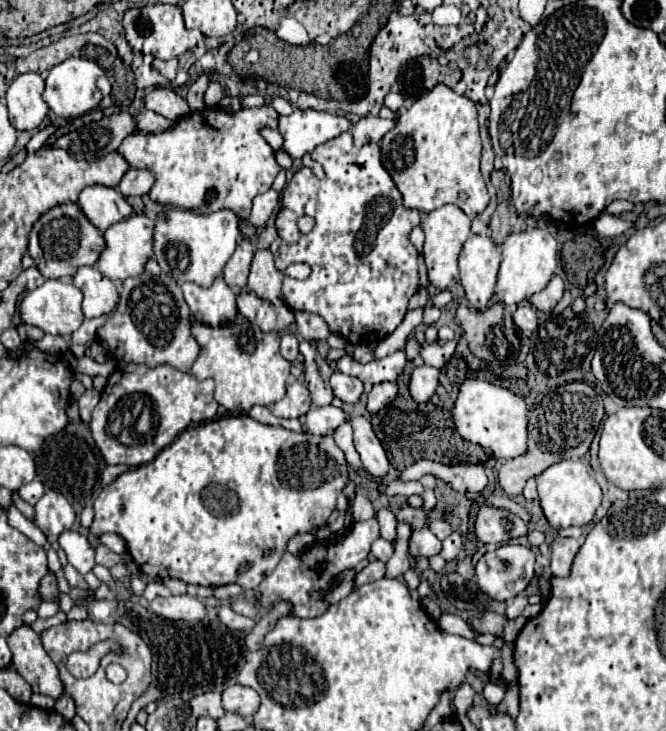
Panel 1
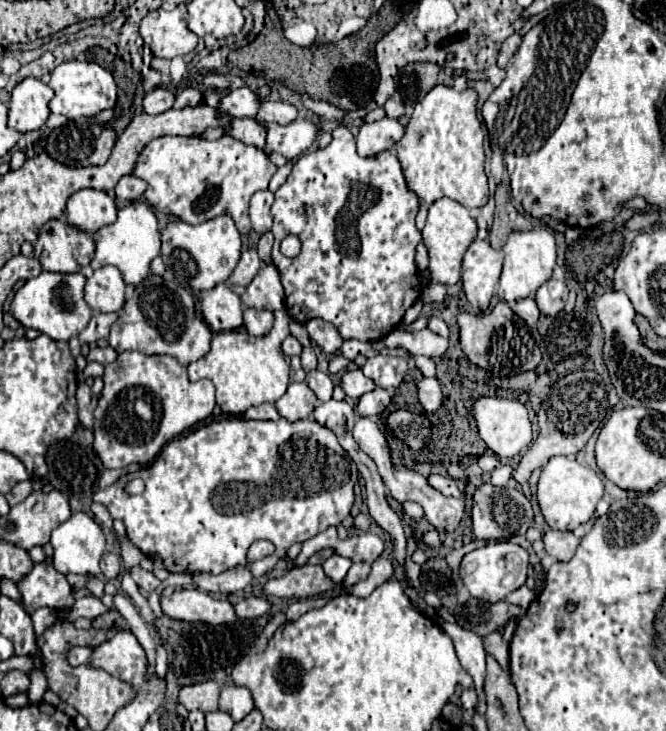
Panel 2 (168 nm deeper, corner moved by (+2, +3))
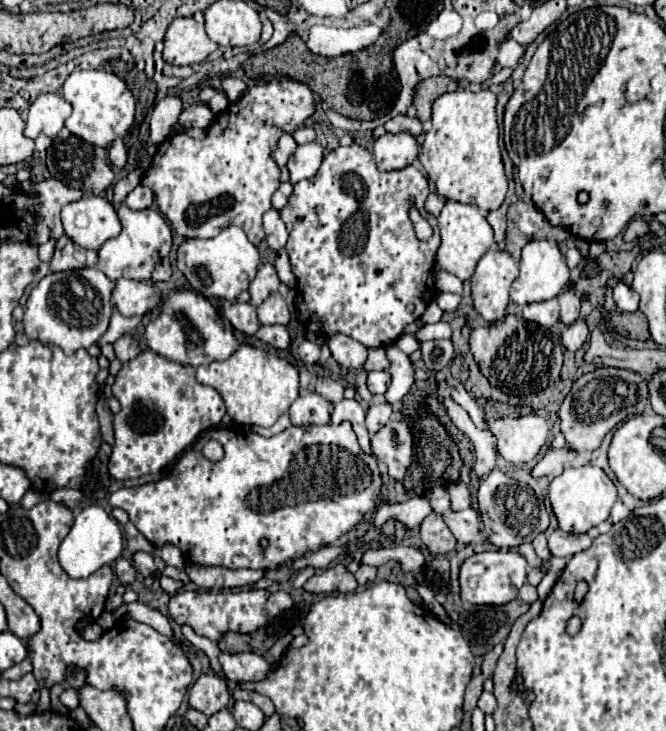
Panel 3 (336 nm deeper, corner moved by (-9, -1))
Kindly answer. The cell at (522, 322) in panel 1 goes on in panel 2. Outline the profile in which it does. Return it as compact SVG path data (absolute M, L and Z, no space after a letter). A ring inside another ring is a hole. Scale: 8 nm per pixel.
M523 298L521 302L517 302L515 308L513 308L513 312L515 312L519 318L523 318L523 320L527 322L527 327L531 329L535 328L539 314L541 314L533 298Z

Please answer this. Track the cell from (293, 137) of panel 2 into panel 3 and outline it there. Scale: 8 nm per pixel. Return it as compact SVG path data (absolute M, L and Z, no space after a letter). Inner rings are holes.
M310 142L304 146L296 148L296 154L288 160L288 170L290 170L290 182L296 184L306 178L314 178L320 164L324 158L324 150L318 142Z

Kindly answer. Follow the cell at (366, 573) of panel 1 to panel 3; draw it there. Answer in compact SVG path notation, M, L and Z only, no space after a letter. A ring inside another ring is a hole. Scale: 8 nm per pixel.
M360 564L358 572L354 576L356 576L356 580L358 580L360 586L366 586L366 584L370 584L370 582L376 580L376 568L374 566L366 566L366 564Z

